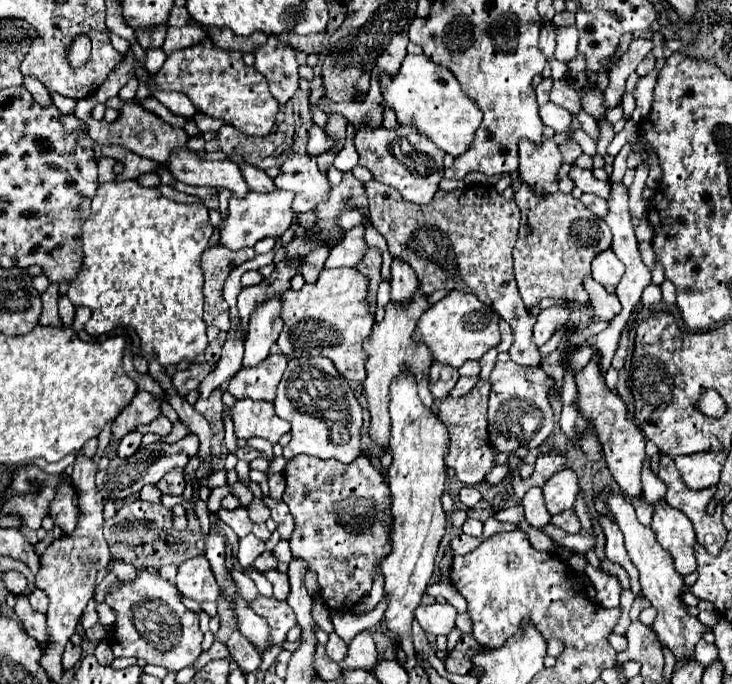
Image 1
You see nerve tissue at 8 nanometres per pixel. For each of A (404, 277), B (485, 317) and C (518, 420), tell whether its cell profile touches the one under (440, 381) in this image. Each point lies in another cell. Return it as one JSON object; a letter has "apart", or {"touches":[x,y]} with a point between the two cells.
{"A":"apart","B":{"touches":[447,364]},"C":"apart"}

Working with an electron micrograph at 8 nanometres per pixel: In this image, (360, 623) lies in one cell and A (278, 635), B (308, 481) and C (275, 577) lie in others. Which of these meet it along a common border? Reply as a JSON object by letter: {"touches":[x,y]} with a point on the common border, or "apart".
{"A":"apart","B":{"touches":[344,611]},"C":"apart"}

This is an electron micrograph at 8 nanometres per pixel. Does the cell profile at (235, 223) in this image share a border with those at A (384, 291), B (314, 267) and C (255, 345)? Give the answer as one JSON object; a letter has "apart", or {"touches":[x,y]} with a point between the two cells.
{"A":"apart","B":"apart","C":"apart"}

